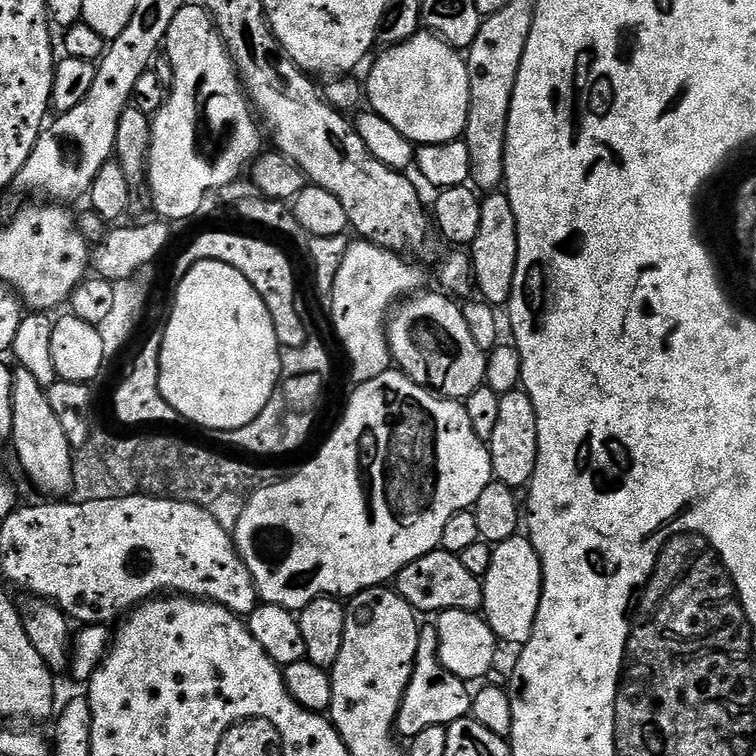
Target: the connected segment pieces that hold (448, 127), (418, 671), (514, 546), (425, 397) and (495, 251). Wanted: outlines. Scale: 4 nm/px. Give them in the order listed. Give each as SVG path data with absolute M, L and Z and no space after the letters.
M427 30L415 32L406 42L393 44L383 49L384 53L371 61L372 69L368 72L366 100L371 111L378 113L398 134L411 140L413 145L446 144L459 140L464 135L466 118L470 110L470 74L468 61L457 49L451 48L442 38Z
M421 627L416 665L396 719L396 732L401 737L411 738L422 734L422 730L430 730L432 726L447 728L449 724L465 719L472 711L473 693L470 688L468 692L468 688L465 681L459 680L457 676L450 674L450 670L446 670L446 666L442 666L435 627Z
M527 535L511 536L506 542L495 545L490 558L490 570L482 578L484 606L482 615L497 641L523 646L532 636L538 618L538 606L544 593L542 562Z
M389 370L378 374L378 378L370 378L370 382L356 384L352 397L344 408L344 417L340 425L332 432L332 437L320 448L320 453L305 466L301 472L293 474L289 480L269 482L248 499L239 509L240 517L234 527L236 549L244 559L244 565L256 583L256 595L265 604L282 606L286 610L299 614L303 608L310 606L320 596L333 598L351 598L367 588L379 588L395 581L396 577L410 562L422 558L426 554L437 551L442 542L442 530L446 530L446 522L454 518L454 514L475 509L482 490L493 483L492 459L488 453L488 445L474 434L474 426L470 426L470 414L466 414L463 403L459 400L445 400L434 392L415 384L406 373Z
M497 190L485 195L480 201L482 206L482 226L478 228L478 238L470 246L472 276L474 284L480 287L479 295L493 306L507 305L514 286L514 270L518 266L518 222L514 222L514 210L510 210L510 202L503 191Z

